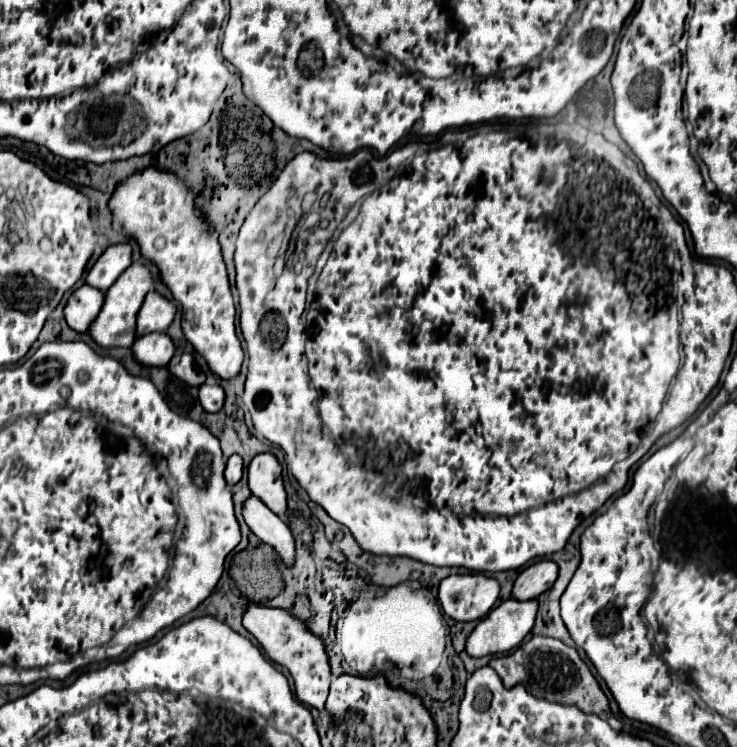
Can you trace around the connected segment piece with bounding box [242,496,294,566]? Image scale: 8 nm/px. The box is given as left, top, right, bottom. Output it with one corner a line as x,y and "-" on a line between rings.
248,496
242,504
242,516
248,524
248,528
266,544
270,544
282,562
290,566
294,562
294,538
288,528
288,524
270,508
258,500
258,496

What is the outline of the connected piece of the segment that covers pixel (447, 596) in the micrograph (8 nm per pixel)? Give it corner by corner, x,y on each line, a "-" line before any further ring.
456,574
440,582
442,610
458,622
480,620
490,612
500,592
500,584
484,574

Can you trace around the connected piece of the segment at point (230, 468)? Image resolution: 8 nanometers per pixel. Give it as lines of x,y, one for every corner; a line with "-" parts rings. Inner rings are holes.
238,454
230,456
228,458
228,464
226,464
226,472
224,472
224,478
230,486
238,484
240,478
242,478
242,458

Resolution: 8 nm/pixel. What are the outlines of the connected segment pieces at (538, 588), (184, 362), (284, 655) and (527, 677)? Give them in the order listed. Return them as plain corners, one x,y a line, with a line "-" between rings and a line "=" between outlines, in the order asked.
552,560
534,562
528,568
524,568
522,574
516,578
512,596
516,600
538,598
542,592
546,592
550,586
554,586
556,576
558,576
558,566
=
174,354
174,358
170,360
170,364
166,368
170,368
172,376
178,376
178,380
182,380
190,386
200,386
206,380
206,374
196,366
196,362
190,354
=
262,604
250,606
244,616
242,616
244,628
262,644
266,650
268,658
274,660
280,666
286,666
294,678
296,686
296,696
302,704
310,704
318,710
324,708
326,696
328,696
328,686
330,686
330,662
328,662
328,652
320,636
310,632
306,624
294,616
290,610
284,608
270,608
=
532,636
528,642
520,644
514,652
506,656
496,656
490,660
490,666
498,672
502,678
504,688
514,688
522,684
532,696
546,698
558,704
574,704
586,714
596,714
604,718
614,730
622,730
622,724
612,716
612,710
608,706
608,698
604,696
600,684
592,676
590,668
584,664
576,648
570,648
562,644
556,638
548,636

